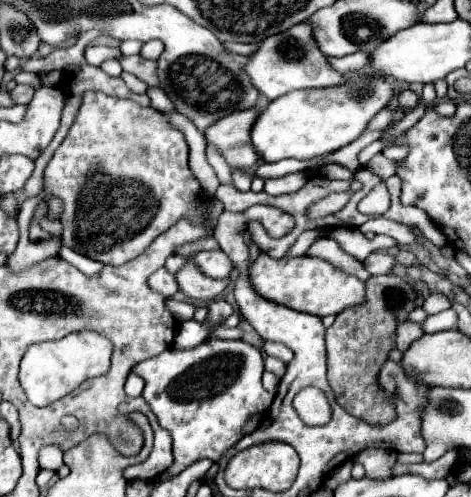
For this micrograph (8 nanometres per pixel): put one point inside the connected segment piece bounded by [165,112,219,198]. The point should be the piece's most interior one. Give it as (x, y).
(198, 163)

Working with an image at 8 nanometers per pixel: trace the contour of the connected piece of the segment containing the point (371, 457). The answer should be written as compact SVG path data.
M369 448L369 450L361 450L355 456L357 462L361 462L365 466L365 476L367 478L389 478L391 476L391 466L397 460L397 454L393 454L393 450L381 450L381 448Z

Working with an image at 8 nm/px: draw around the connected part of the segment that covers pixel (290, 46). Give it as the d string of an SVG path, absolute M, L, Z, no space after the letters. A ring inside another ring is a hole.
M301 22L281 34L275 34L271 38L265 38L259 44L259 50L249 56L249 62L245 64L245 72L249 74L253 86L269 100L275 100L283 94L289 94L293 90L305 90L305 88L333 88L339 84L345 84L345 78L335 72L325 56L319 52L319 48L313 42L313 36L309 32L311 28Z

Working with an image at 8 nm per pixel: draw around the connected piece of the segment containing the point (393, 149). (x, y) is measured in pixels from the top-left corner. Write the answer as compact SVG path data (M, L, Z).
M391 146L384 149L382 153L389 160L396 162L405 158L408 152L409 152L409 149L406 146Z

